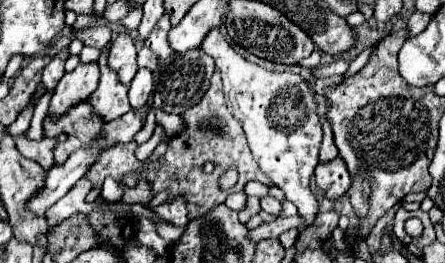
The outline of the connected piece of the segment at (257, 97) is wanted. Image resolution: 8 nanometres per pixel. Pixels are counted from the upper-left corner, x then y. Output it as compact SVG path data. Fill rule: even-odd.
M211 30L201 48L215 60L215 66L221 72L227 108L243 124L251 154L261 172L285 192L285 198L297 206L307 224L313 224L319 206L309 188L309 180L319 164L319 148L323 140L313 86L301 74L271 72L245 60L229 46L219 30Z

